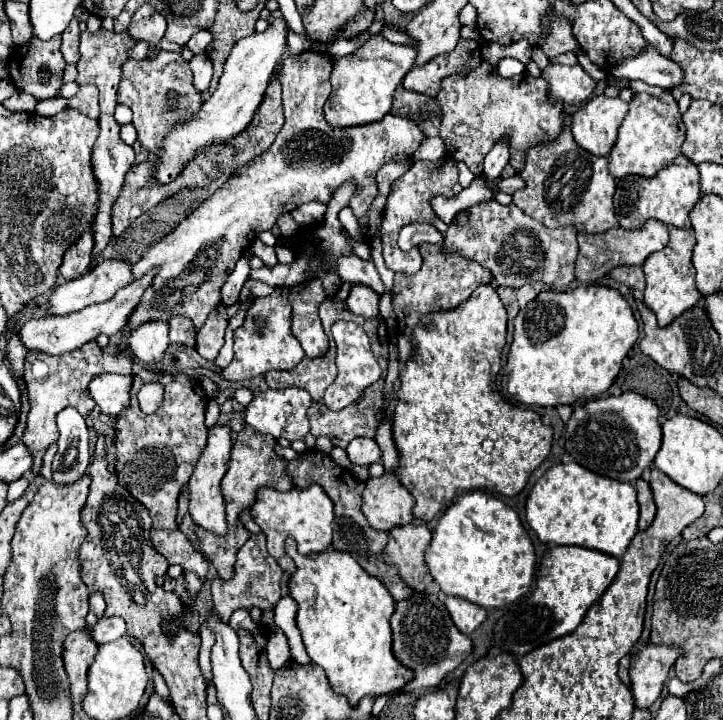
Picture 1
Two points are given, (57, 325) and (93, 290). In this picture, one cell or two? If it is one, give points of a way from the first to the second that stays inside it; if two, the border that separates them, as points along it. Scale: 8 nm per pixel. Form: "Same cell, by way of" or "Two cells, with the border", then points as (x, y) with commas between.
Two cells, with the border (49, 315), (66, 316), (71, 312), (78, 312), (83, 308), (107, 302), (121, 288), (127, 287), (127, 284), (130, 284), (132, 281)

